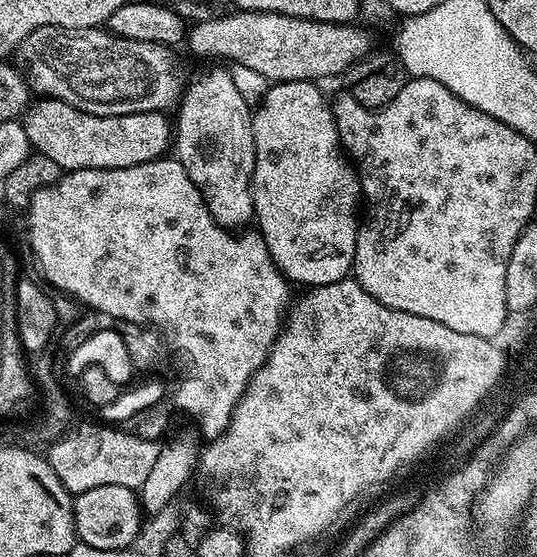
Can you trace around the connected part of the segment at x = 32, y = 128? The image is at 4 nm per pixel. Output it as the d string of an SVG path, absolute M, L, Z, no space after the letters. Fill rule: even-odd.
M48 97L36 100L28 108L27 112L23 114L21 123L25 127L25 135L29 135L29 143L32 150L45 155L49 159L53 159L53 163L57 163L57 167L61 171L137 167L141 163L159 160L173 145L173 121L163 111L158 113L130 113L129 115L105 115L104 117L98 117L92 113L81 111L69 103L59 101L56 97Z

